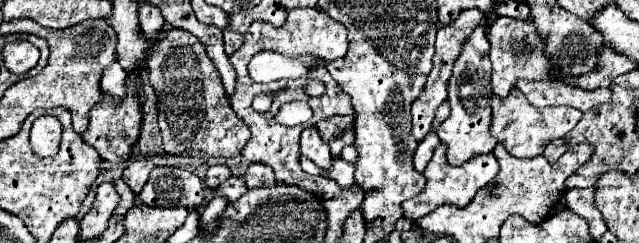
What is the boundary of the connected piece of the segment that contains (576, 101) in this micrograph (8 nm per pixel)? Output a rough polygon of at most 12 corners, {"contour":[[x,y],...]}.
{"contour":[[519,82],[537,108],[587,112],[611,98],[609,88],[577,90],[559,82]]}

